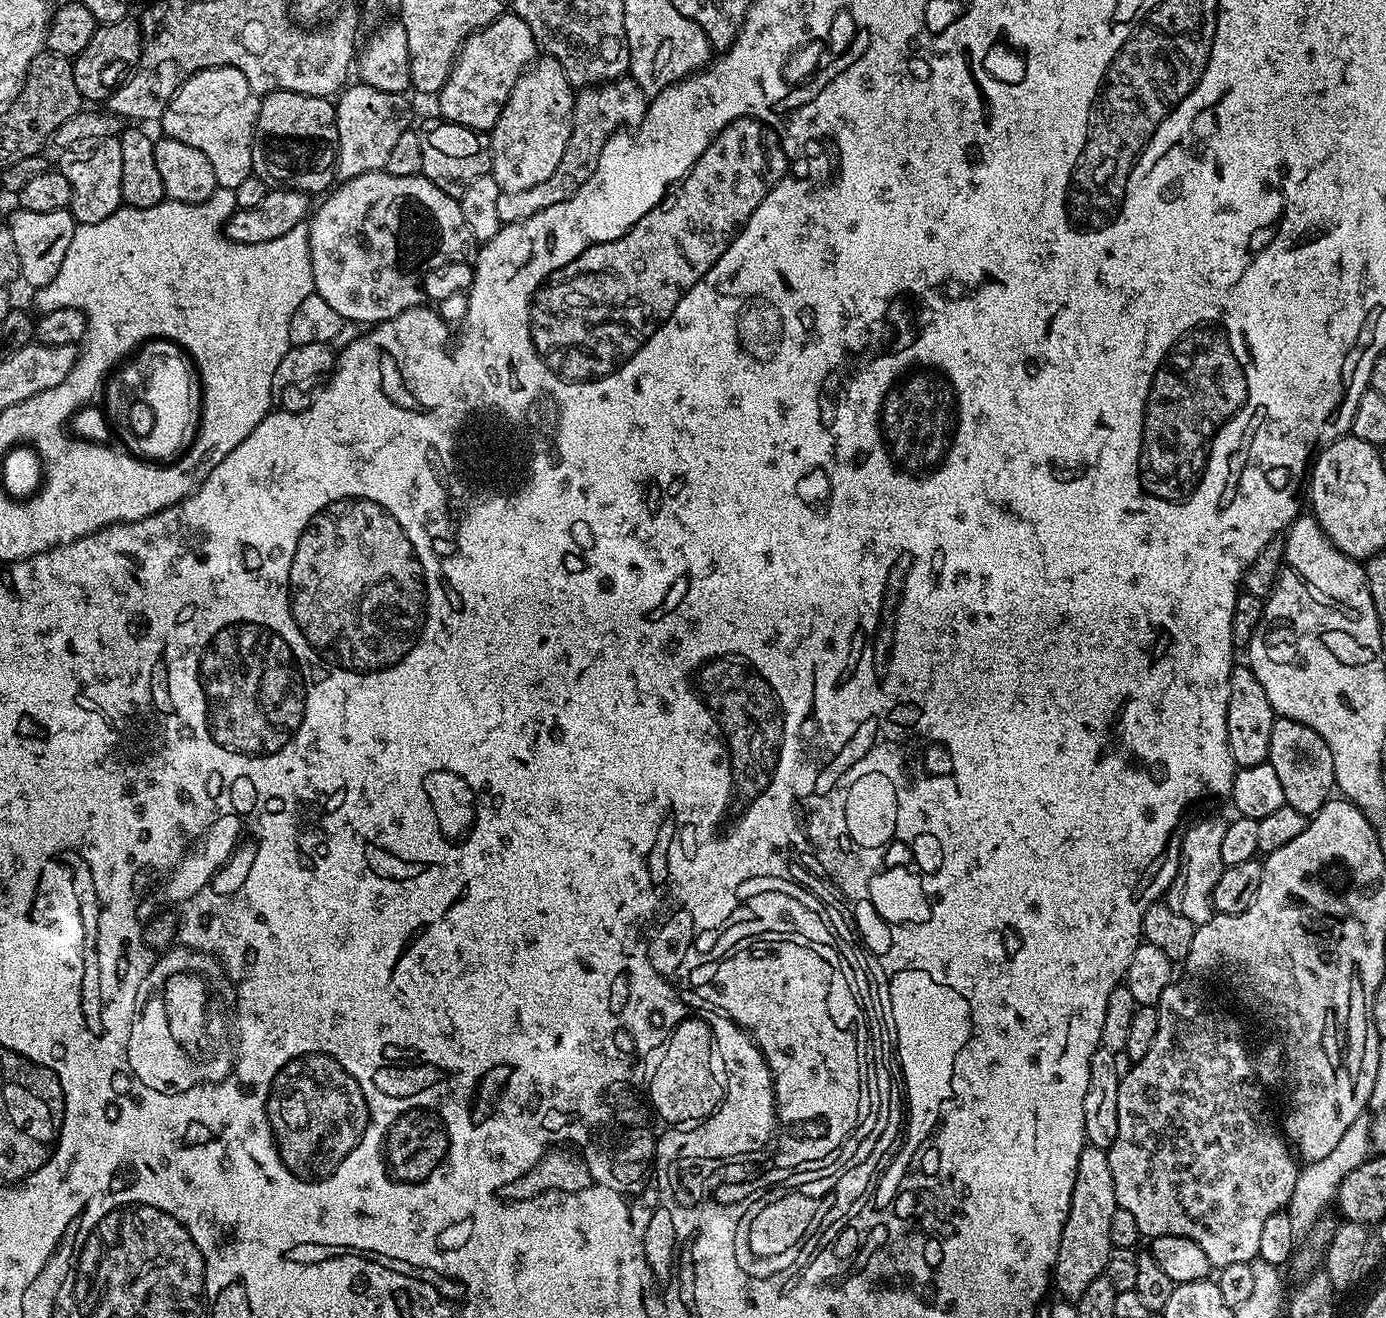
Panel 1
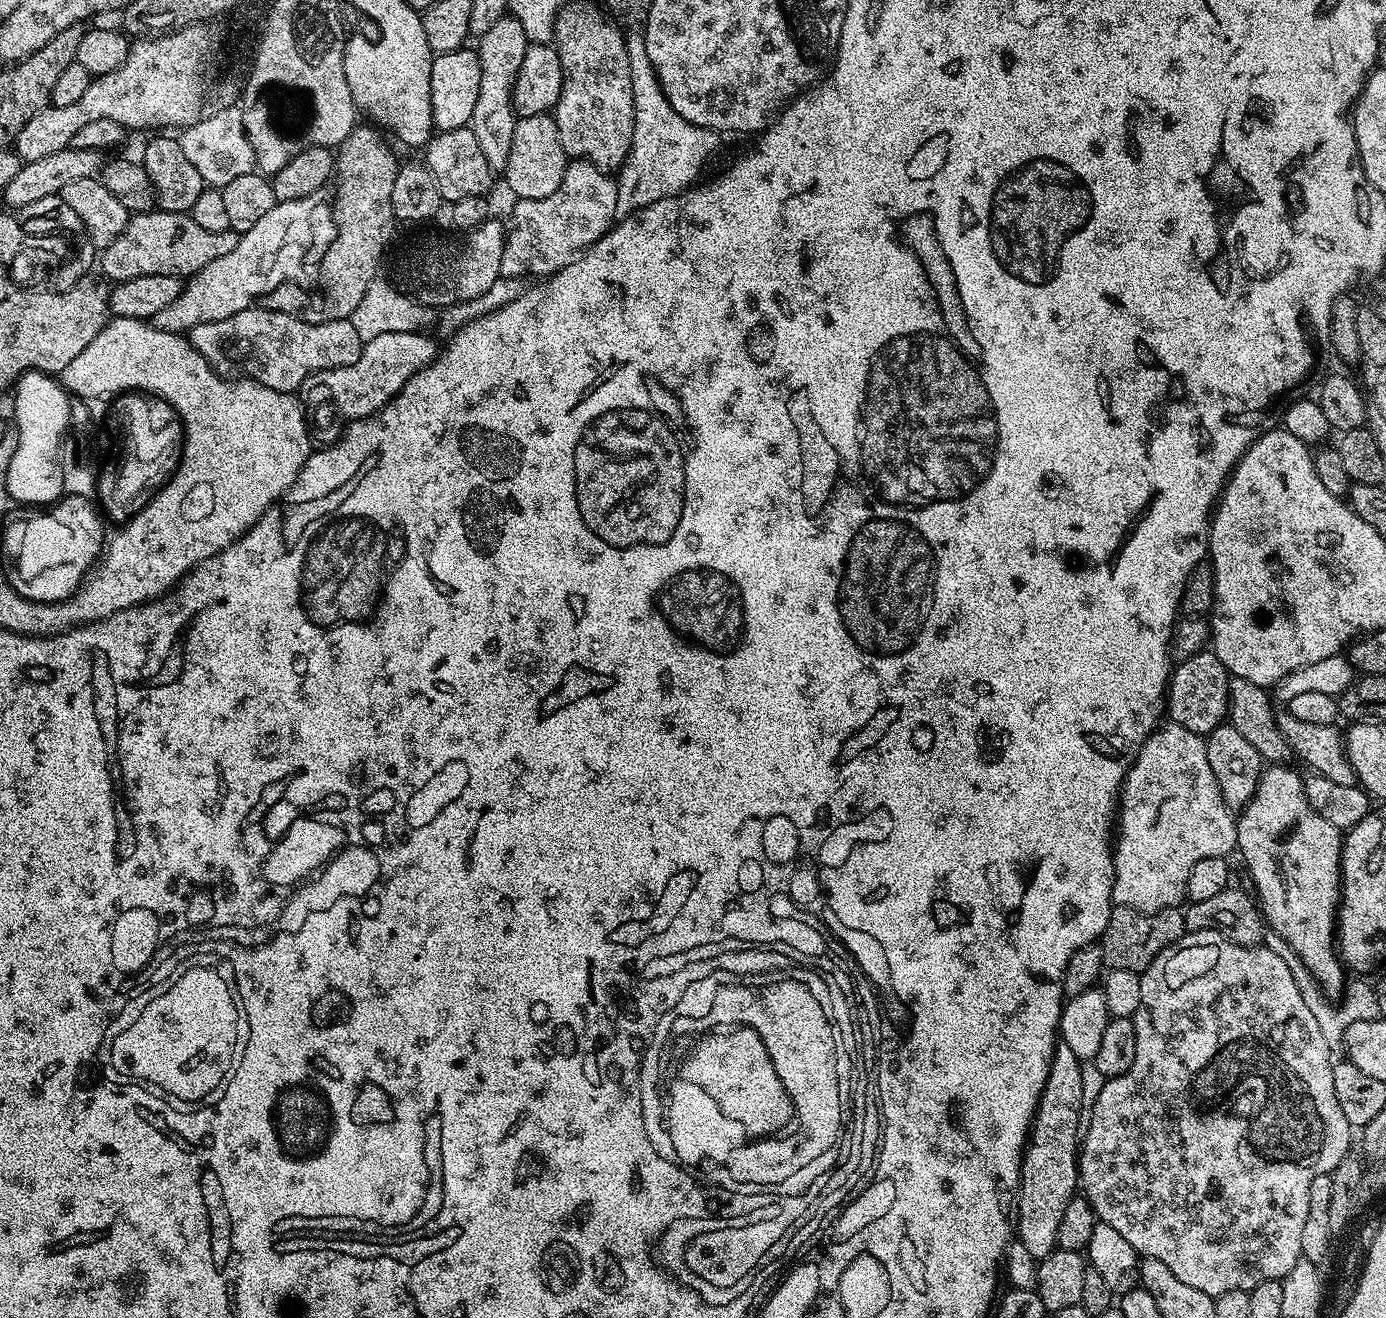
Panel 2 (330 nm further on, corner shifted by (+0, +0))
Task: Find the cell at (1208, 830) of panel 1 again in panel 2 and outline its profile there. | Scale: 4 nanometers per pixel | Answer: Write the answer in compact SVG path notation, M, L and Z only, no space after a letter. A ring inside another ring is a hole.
M1164 722L1157 727L1151 736L1140 748L1128 776L1124 780L1124 786L1120 789L1120 803L1118 805L1118 827L1114 832L1114 886L1112 887L1112 903L1122 908L1133 908L1139 912L1157 912L1163 908L1174 908L1185 903L1188 895L1188 883L1190 882L1190 870L1194 870L1197 862L1202 858L1227 857L1228 851L1236 848L1236 821L1233 809L1226 806L1222 798L1222 790L1218 790L1218 778L1214 778L1214 770L1210 770L1210 758L1208 751L1204 749L1205 737L1186 730L1186 726L1178 726L1171 722Z

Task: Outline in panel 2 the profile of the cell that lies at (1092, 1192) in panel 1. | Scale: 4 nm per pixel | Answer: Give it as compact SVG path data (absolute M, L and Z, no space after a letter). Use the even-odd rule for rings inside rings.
M1063 1042L1057 1043L1052 1055L1050 1074L1046 1078L1046 1086L1040 1095L1036 1107L1036 1116L1032 1119L1032 1130L1024 1149L1024 1160L1020 1164L1020 1187L1014 1209L1014 1228L1018 1238L1026 1250L1038 1262L1054 1251L1062 1226L1062 1218L1066 1214L1066 1206L1070 1206L1073 1196L1078 1192L1080 1178L1080 1149L1082 1147L1082 1129L1079 1126L1079 1114L1082 1112L1082 1061L1076 1057L1074 1050Z

